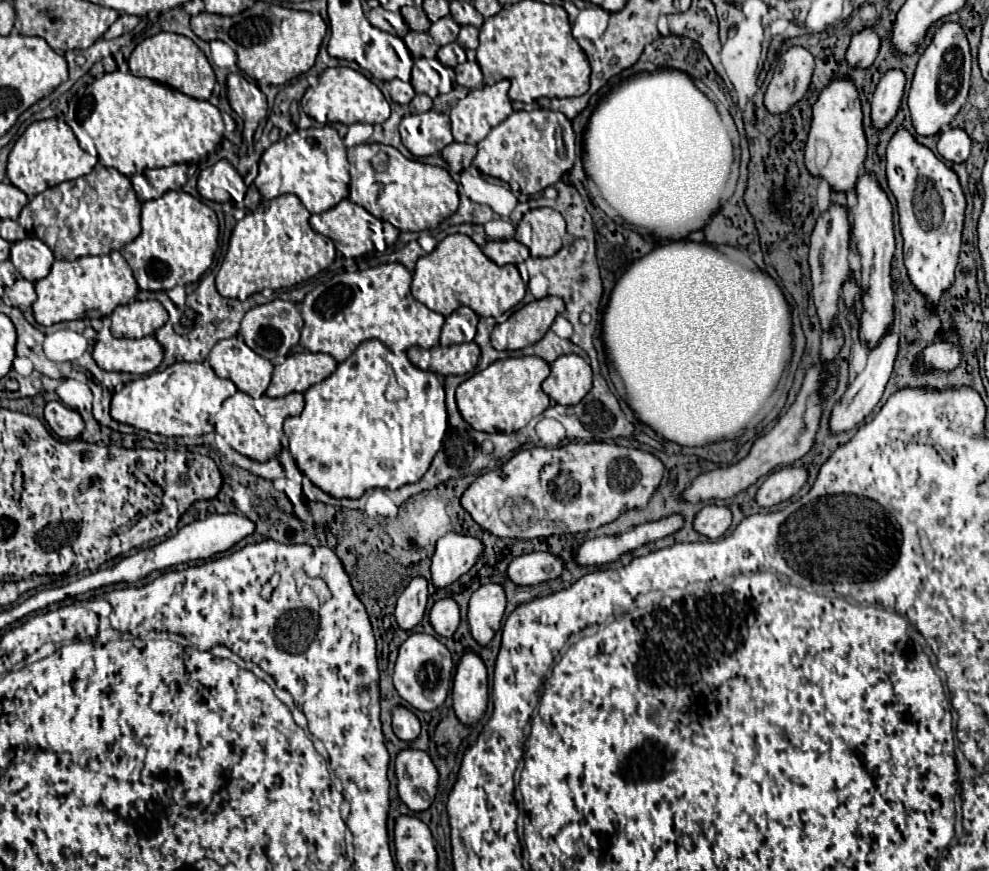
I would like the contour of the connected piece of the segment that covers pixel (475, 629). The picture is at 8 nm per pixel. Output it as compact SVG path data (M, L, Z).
M487 583L479 587L469 601L469 629L479 645L489 645L501 627L505 613L505 593L501 585Z

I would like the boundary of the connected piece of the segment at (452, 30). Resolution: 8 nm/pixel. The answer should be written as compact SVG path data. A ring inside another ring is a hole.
M447 15L447 17L439 19L437 23L432 23L429 35L435 39L435 43L447 45L447 43L453 43L457 39L459 29L461 29L459 23L451 15Z

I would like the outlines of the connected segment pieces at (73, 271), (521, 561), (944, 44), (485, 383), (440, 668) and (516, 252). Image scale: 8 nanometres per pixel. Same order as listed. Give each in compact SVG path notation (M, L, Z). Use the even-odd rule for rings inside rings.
M119 251L105 257L79 257L75 261L55 261L51 273L35 281L37 301L33 303L35 321L43 327L51 327L59 321L71 319L101 319L113 313L117 305L127 305L135 299L139 287L131 273L131 267Z
M551 553L519 555L507 567L507 577L515 585L535 585L555 579L563 573L563 563Z
M947 21L935 31L931 43L923 51L915 69L913 85L907 97L915 131L919 135L935 135L945 125L949 125L963 107L963 103L967 101L969 83L971 83L971 53L965 31L961 23Z
M537 357L499 359L457 387L459 413L475 431L515 433L549 407L549 397L541 389L549 373L549 363Z
M411 633L409 639L399 647L399 657L395 661L395 671L393 671L393 685L397 693L415 709L433 711L439 705L443 705L449 693L451 671L453 671L453 659L443 643L439 643L433 635L427 633Z
M505 239L505 241L489 241L483 247L483 253L495 261L497 265L519 265L529 257L529 249L525 245L521 245L515 239Z

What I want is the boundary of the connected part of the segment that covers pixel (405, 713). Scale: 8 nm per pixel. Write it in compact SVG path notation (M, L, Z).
M395 707L395 711L393 711L393 733L401 741L415 741L421 733L421 723L415 717L415 713L411 713L409 709Z

